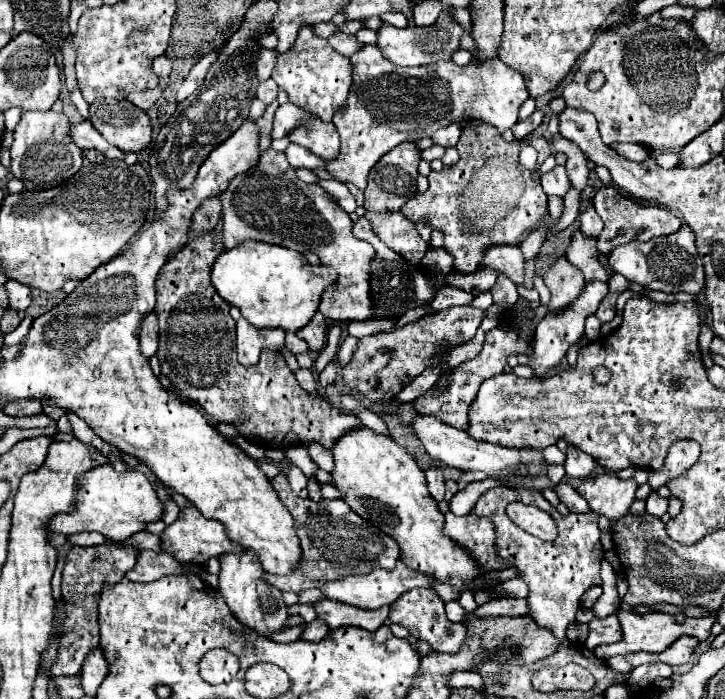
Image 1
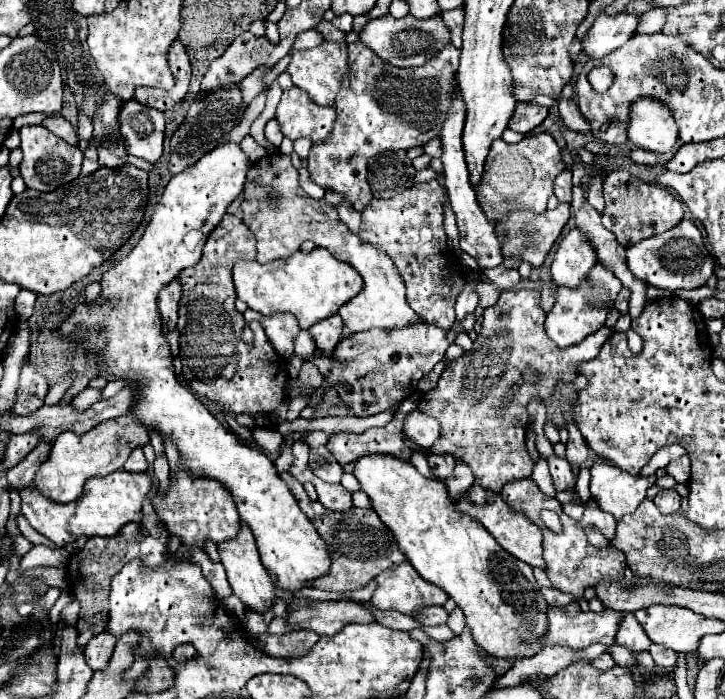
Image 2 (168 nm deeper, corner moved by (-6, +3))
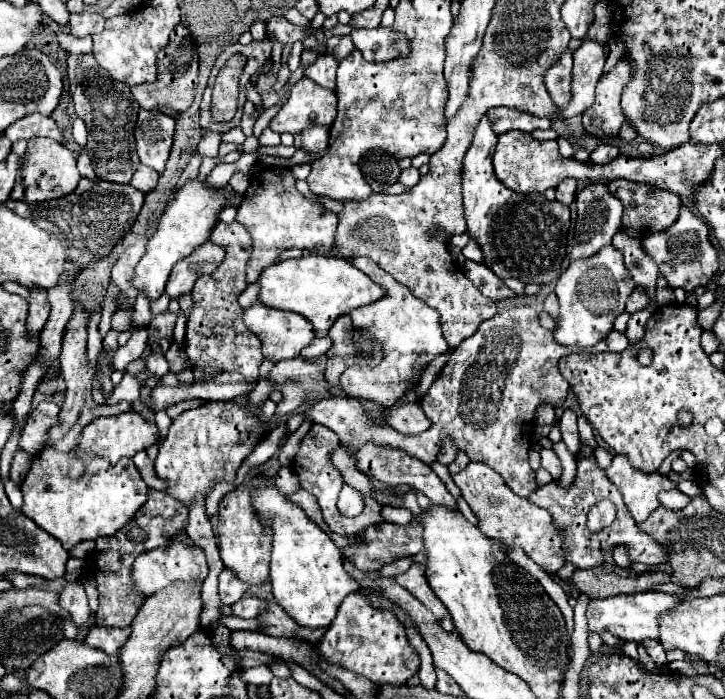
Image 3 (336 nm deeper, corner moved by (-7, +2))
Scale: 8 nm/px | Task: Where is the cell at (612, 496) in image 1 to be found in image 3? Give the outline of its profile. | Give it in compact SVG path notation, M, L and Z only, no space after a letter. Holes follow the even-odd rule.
M620 454L614 456L612 464L604 472L606 472L606 478L612 484L616 484L616 488L620 490L624 504L636 522L646 520L648 514L660 506L660 502L658 502L660 490L676 488L676 484L670 482L660 472L646 474L646 472L632 468L626 462L626 458Z

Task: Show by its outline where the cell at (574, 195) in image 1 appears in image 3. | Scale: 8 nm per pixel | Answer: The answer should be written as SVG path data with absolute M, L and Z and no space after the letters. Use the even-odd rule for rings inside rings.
M482 116L478 128L474 128L472 144L464 156L462 166L462 194L464 194L464 216L468 234L482 246L484 264L502 280L518 278L524 284L548 284L560 276L560 264L566 256L566 236L570 228L570 208L560 202L548 202L544 194L516 194L508 190L492 170L492 154L496 148L498 136L490 126L490 118Z

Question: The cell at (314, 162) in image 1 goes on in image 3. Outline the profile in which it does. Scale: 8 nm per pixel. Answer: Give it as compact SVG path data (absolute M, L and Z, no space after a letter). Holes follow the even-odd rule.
M310 126L302 132L302 150L316 154L328 148L328 130L324 126Z

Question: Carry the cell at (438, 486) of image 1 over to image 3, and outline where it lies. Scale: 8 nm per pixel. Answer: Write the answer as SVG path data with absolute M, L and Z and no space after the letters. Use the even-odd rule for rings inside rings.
M442 438L442 450L440 450L440 454L438 454L438 462L444 464L444 466L448 466L448 464L454 462L456 454L458 454L456 444L454 444L450 438Z

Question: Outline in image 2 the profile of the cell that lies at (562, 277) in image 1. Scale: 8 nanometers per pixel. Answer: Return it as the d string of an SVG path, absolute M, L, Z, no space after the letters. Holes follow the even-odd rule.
M573 227L563 237L555 253L555 261L551 265L553 281L565 287L579 285L595 263L597 263L597 253L593 245L577 227Z

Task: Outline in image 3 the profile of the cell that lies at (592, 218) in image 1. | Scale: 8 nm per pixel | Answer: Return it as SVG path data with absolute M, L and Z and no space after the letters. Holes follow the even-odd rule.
M600 144L592 154L590 154L590 164L606 164L606 162L612 162L614 158L618 158L620 150L616 146L610 146L610 144Z

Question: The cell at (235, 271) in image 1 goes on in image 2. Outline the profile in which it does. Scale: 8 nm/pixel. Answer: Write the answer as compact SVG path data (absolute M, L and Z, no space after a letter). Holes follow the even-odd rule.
M315 247L311 253L297 251L291 257L285 257L281 261L273 261L273 263L265 263L265 265L257 263L257 261L237 263L233 267L233 281L235 281L237 297L241 301L245 301L249 305L249 309L255 309L255 311L265 313L265 315L273 315L273 313L279 313L279 311L293 313L299 319L301 329L309 329L317 321L323 321L323 319L335 315L341 305L351 301L363 289L361 275L351 265L337 261L327 249L321 249L321 247Z

